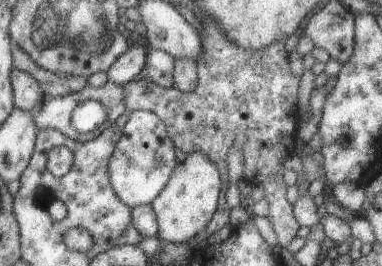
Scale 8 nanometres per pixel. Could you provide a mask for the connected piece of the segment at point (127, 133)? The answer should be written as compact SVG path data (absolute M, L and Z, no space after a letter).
M133 110L123 128L124 135L117 142L117 155L109 162L109 173L113 175L113 187L130 208L151 204L165 187L175 169L175 144L168 134L165 123L149 110Z

